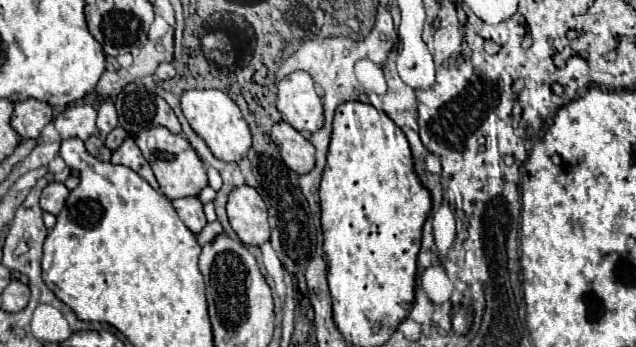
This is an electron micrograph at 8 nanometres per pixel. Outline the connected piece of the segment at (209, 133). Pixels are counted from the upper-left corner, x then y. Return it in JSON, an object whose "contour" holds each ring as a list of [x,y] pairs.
{"contour":[[[191,89],[191,91],[185,91],[181,95],[181,109],[183,109],[183,115],[187,117],[189,125],[195,129],[197,135],[201,135],[205,139],[205,143],[209,145],[211,153],[217,159],[227,161],[227,163],[237,163],[251,149],[249,125],[245,123],[239,107],[235,105],[235,101],[227,93],[223,93],[219,89],[203,89],[203,91]]]}

